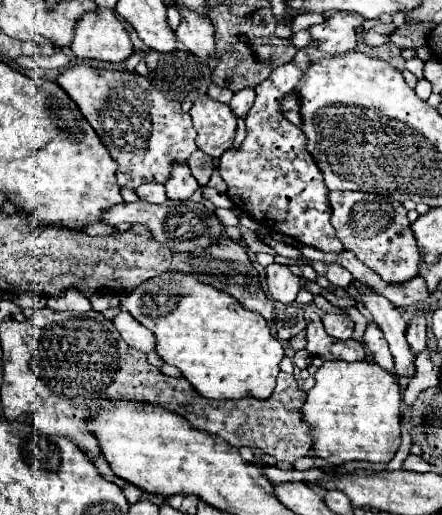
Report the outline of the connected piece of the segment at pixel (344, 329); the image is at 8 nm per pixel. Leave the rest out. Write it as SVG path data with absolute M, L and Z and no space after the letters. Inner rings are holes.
M324 314L322 316L322 324L324 324L328 336L332 336L336 340L348 340L352 336L354 322L350 320L350 316L344 316L344 314Z

